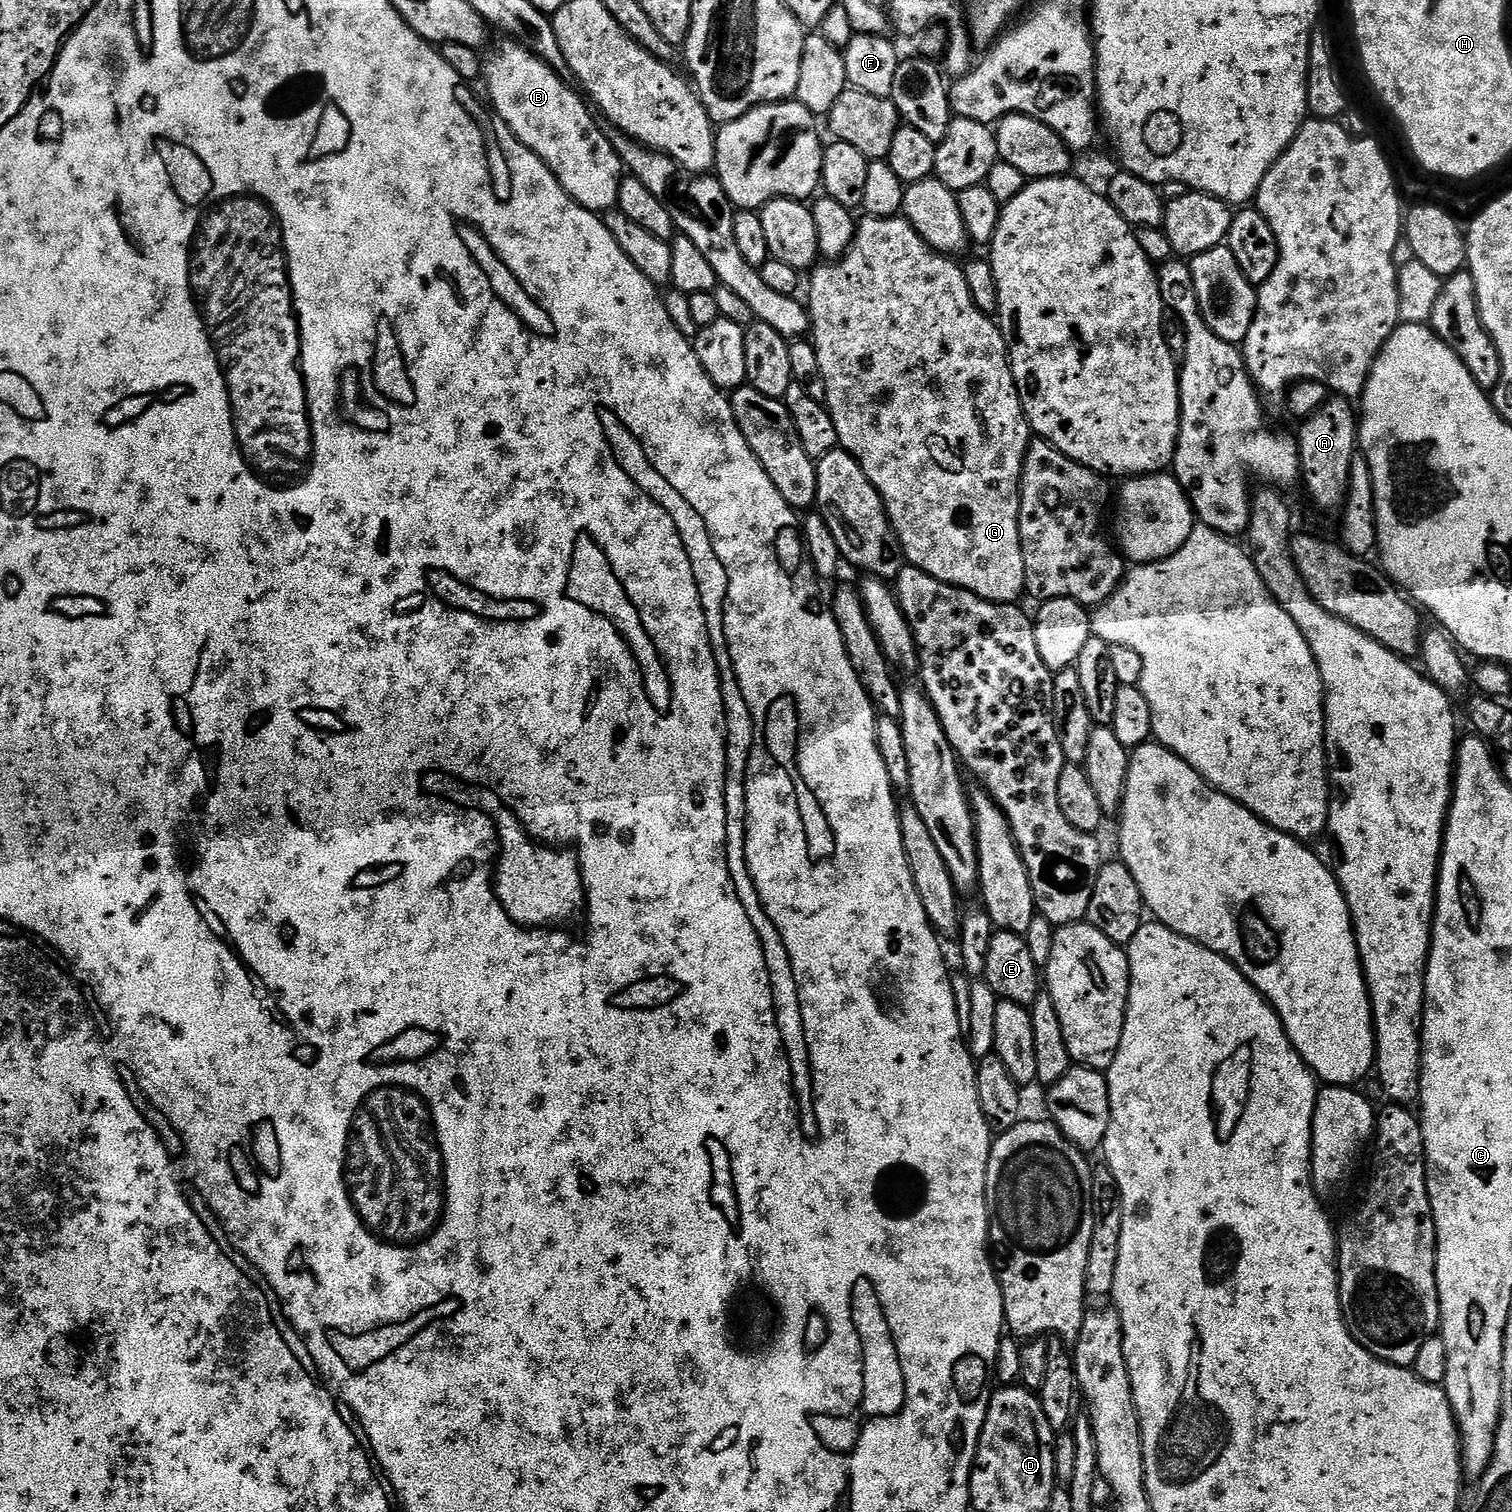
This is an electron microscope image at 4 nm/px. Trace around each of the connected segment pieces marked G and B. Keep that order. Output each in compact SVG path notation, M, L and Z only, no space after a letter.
M900 214L865 215L863 219L857 223L852 245L844 255L839 260L817 263L811 269L812 277L806 280L810 340L816 346L820 378L824 382L824 400L832 416L834 430L838 430L839 447L860 463L866 478L870 478L883 498L888 521L904 549L905 561L911 567L920 568L947 584L970 590L983 600L995 604L1016 604L1019 596L1025 595L1026 562L1022 558L1020 541L1020 475L1024 469L1024 455L1028 453L1030 425L1016 389L1016 379L1012 376L1004 335L1000 332L999 323L989 313L974 306L963 267L953 257L934 251L916 233L908 219Z
M511 38L501 41L492 53L489 56L485 55L482 60L482 84L488 87L487 103L491 111L498 117L499 123L508 127L518 138L518 142L522 142L522 146L526 146L531 152L538 154L538 158L542 158L544 165L552 171L554 178L558 178L570 199L575 200L581 208L589 208L597 214L613 211L616 208L620 181L626 169L620 163L620 156L614 150L614 146L609 142L607 131L596 125L597 117L593 109L575 87L568 88L572 87L569 81L562 79L550 65L539 60L533 52L526 50Z

